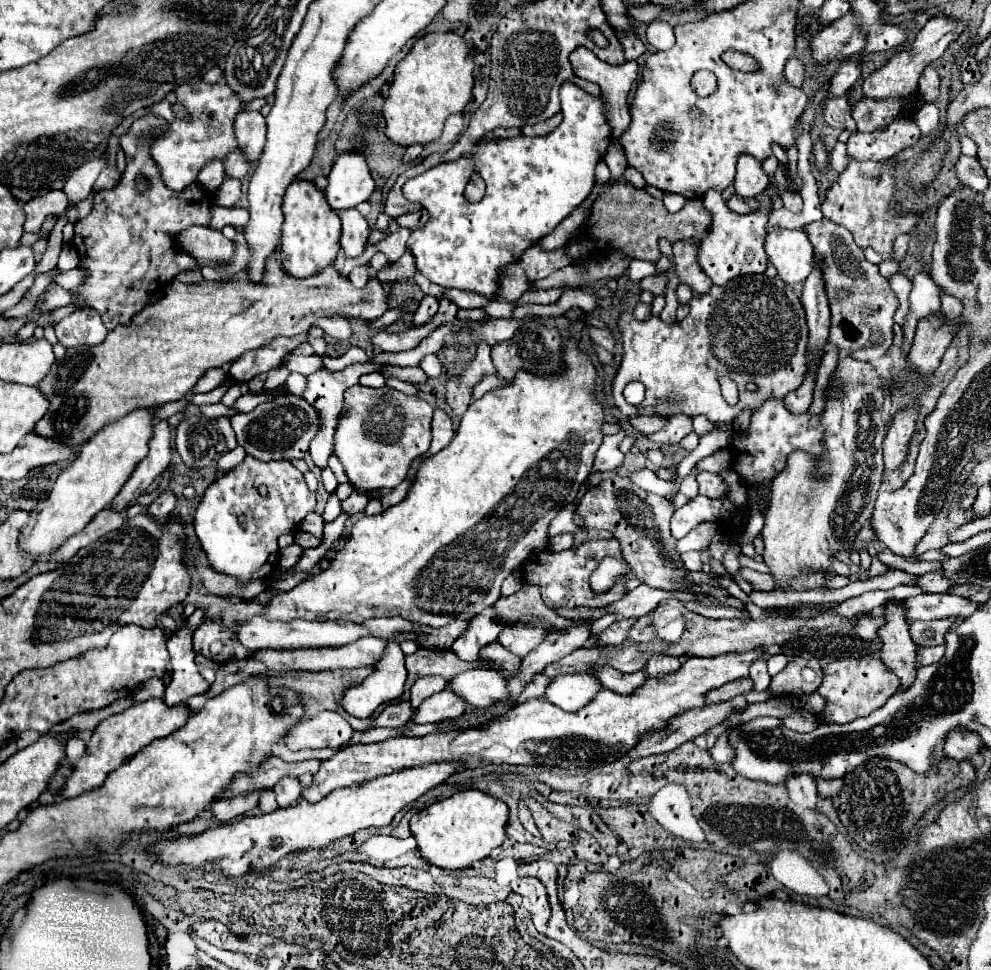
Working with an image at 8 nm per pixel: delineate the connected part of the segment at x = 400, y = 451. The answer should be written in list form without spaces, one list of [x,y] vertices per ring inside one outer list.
[[[354,385],[346,391],[346,415],[336,429],[336,455],[348,473],[350,483],[360,493],[394,489],[404,481],[412,459],[430,447],[432,407],[420,397],[404,395],[394,389],[372,389]]]

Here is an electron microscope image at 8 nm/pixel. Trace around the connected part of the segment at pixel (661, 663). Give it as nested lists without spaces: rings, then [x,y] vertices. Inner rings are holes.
[[[652,657],[646,665],[646,673],[648,675],[670,675],[670,671],[678,671],[680,661],[678,659],[670,659],[670,657]]]

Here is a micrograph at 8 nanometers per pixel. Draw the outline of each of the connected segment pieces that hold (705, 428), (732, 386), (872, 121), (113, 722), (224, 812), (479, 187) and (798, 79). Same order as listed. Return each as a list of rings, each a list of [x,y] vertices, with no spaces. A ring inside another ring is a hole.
[[[698,415],[698,417],[694,417],[694,431],[696,431],[698,435],[710,433],[712,429],[714,429],[714,423],[712,423],[710,419],[706,419],[704,415]]]
[[[719,377],[722,395],[726,402],[735,405],[738,402],[738,389],[736,384],[728,377]]]
[[[862,99],[856,103],[852,117],[858,125],[858,131],[874,131],[890,125],[894,119],[902,117],[906,105],[898,99]]]
[[[152,697],[142,703],[134,703],[122,713],[116,713],[108,719],[104,719],[92,733],[92,739],[88,741],[88,751],[86,757],[74,763],[74,773],[66,779],[66,787],[60,791],[60,797],[78,797],[86,791],[98,789],[104,785],[106,777],[110,771],[122,765],[122,761],[134,757],[142,747],[152,743],[154,739],[166,737],[172,731],[180,729],[190,717],[190,709],[184,703],[178,703],[178,707],[166,707],[162,703],[162,697]]]
[[[254,789],[242,797],[234,797],[234,799],[220,799],[218,803],[210,805],[210,811],[214,813],[214,817],[218,817],[218,821],[228,823],[228,821],[256,809],[262,791],[266,791],[266,789]]]
[[[472,175],[468,185],[466,185],[466,199],[468,201],[478,201],[484,195],[484,181],[480,179],[480,175]]]
[[[790,57],[786,67],[784,67],[784,73],[788,77],[788,81],[794,85],[794,87],[802,87],[804,79],[806,79],[806,71],[804,71],[804,65],[802,61],[798,61],[796,57]]]

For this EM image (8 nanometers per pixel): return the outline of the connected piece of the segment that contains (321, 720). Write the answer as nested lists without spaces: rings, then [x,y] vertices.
[[[322,711],[316,717],[302,719],[294,731],[284,739],[288,749],[300,751],[304,747],[332,747],[340,749],[350,743],[354,735],[352,725],[336,711]]]

